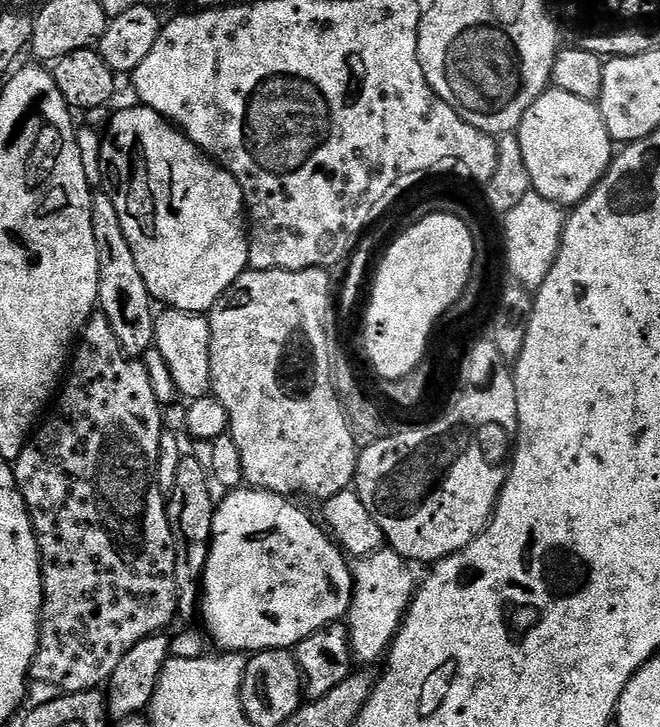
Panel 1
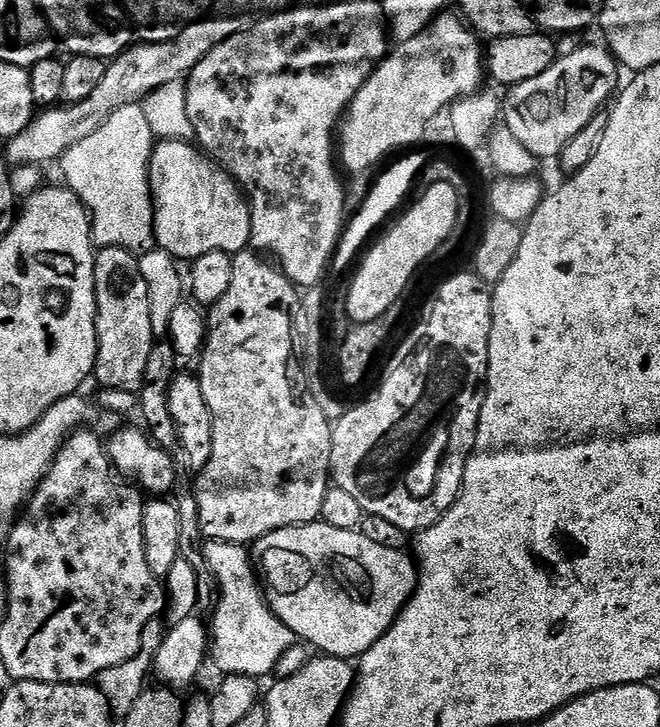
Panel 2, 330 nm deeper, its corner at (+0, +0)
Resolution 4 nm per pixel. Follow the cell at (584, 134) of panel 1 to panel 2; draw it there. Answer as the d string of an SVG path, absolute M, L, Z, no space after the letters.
M599 47L576 48L569 56L556 59L546 74L530 78L530 82L511 85L509 92L512 93L502 104L503 127L508 128L537 161L555 161L568 143L613 99L621 69L607 47Z

